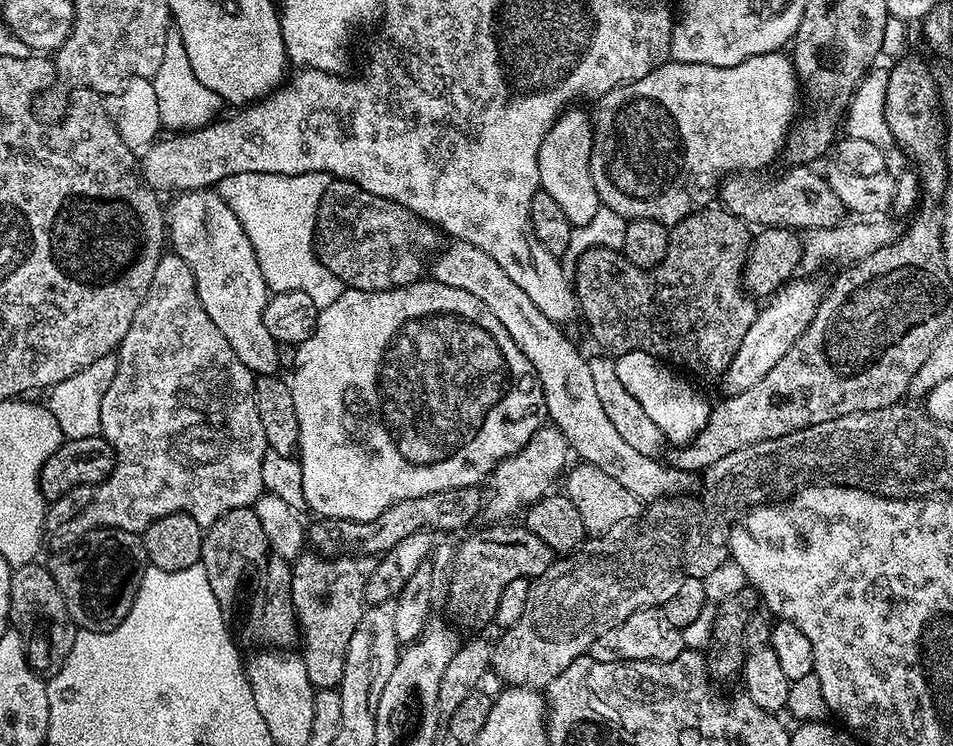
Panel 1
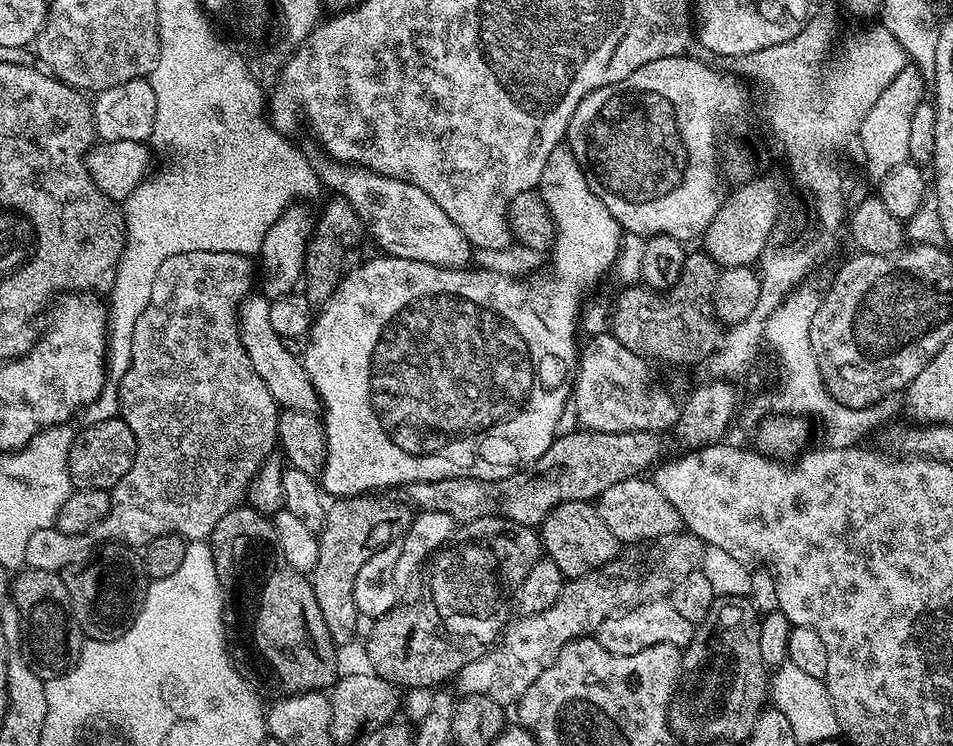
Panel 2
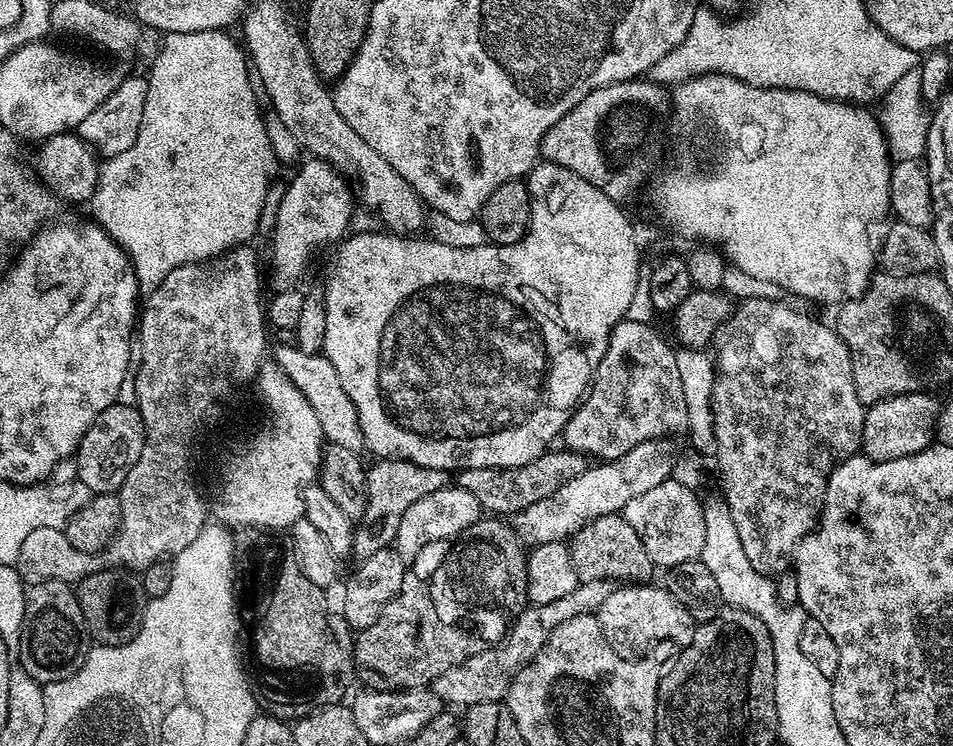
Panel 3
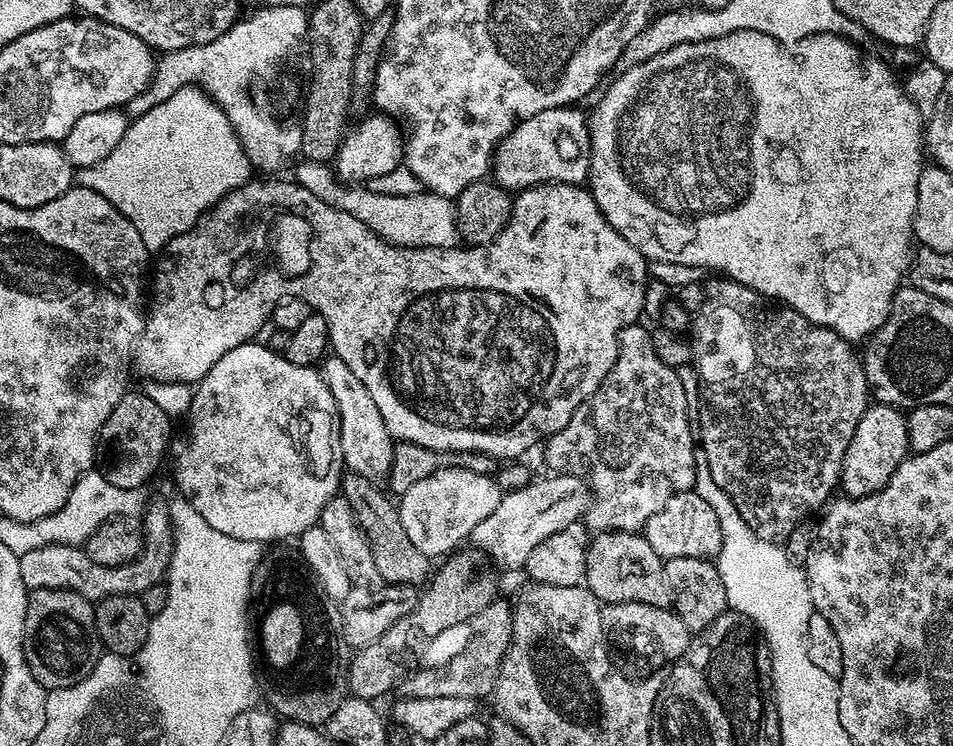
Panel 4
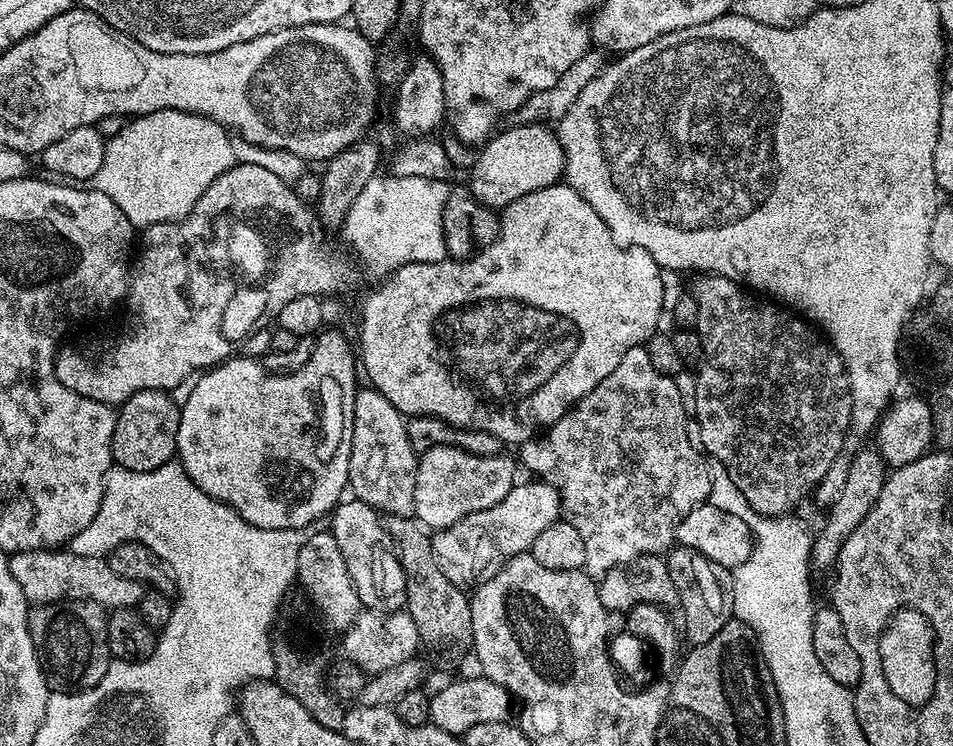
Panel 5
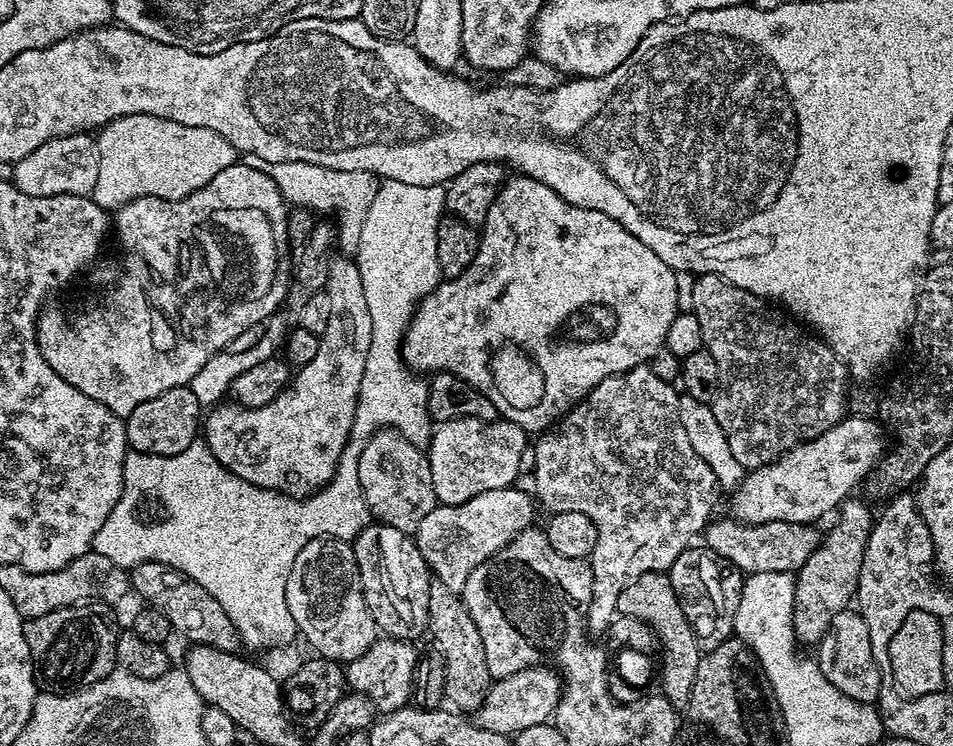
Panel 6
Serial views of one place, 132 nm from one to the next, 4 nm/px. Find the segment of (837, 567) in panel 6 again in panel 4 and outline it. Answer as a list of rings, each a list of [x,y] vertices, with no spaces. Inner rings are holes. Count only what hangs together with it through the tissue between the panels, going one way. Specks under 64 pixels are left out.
[[[869,403],[868,408],[862,414],[862,422],[858,422],[858,430],[854,430],[854,438],[850,438],[850,446],[846,446],[844,465],[840,471],[839,487],[844,488],[843,495],[851,498],[854,496],[869,496],[886,486],[898,470],[898,466],[910,455],[910,441],[908,439],[908,417],[901,409],[892,404]]]

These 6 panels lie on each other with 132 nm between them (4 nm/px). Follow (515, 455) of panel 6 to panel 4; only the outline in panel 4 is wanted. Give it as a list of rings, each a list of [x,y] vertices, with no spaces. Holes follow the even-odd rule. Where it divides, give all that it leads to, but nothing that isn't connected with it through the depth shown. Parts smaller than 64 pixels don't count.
[[[461,468],[434,470],[434,474],[422,478],[422,482],[414,482],[414,486],[399,497],[398,507],[406,538],[410,538],[410,542],[414,542],[414,546],[429,558],[447,557],[459,549],[456,547],[463,540],[471,537],[478,522],[483,522],[498,510],[501,495],[500,485],[486,474],[474,474],[474,470]]]

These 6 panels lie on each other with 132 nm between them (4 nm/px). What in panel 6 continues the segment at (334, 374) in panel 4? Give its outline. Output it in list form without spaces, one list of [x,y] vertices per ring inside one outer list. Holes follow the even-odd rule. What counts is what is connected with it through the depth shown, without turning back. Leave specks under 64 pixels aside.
[[[381,430],[364,443],[358,458],[358,482],[369,513],[379,523],[409,534],[415,533],[422,518],[426,518],[438,503],[425,449],[419,444],[411,444],[400,432]]]

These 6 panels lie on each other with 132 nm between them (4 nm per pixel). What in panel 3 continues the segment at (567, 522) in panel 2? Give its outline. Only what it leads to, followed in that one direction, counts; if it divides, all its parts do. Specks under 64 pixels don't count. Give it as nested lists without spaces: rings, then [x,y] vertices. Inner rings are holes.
[[[620,514],[599,516],[594,518],[590,523],[583,524],[581,528],[572,533],[570,547],[574,570],[581,582],[597,582],[596,580],[620,580],[616,582],[628,582],[631,581],[628,580],[631,576],[636,576],[643,570],[644,564],[647,565],[649,563],[648,555],[638,538],[638,534],[634,534],[634,526],[630,526],[630,522],[626,522],[623,515]]]

